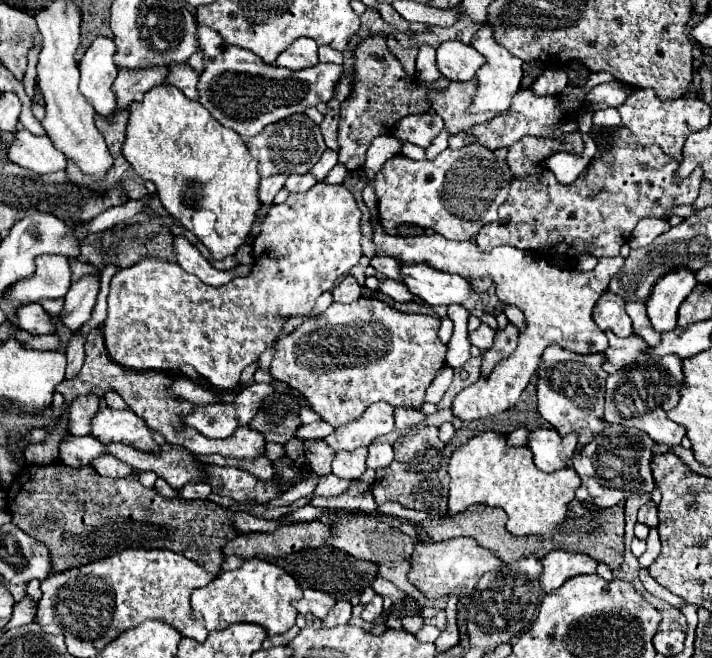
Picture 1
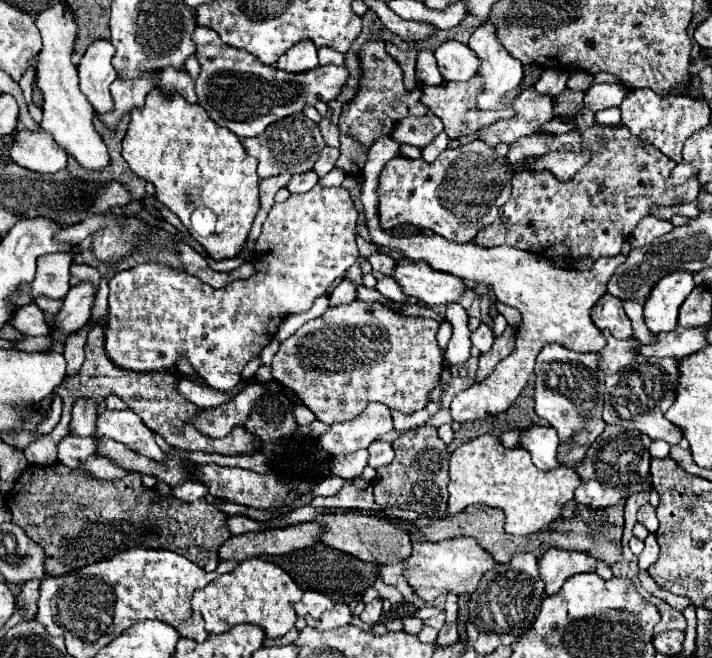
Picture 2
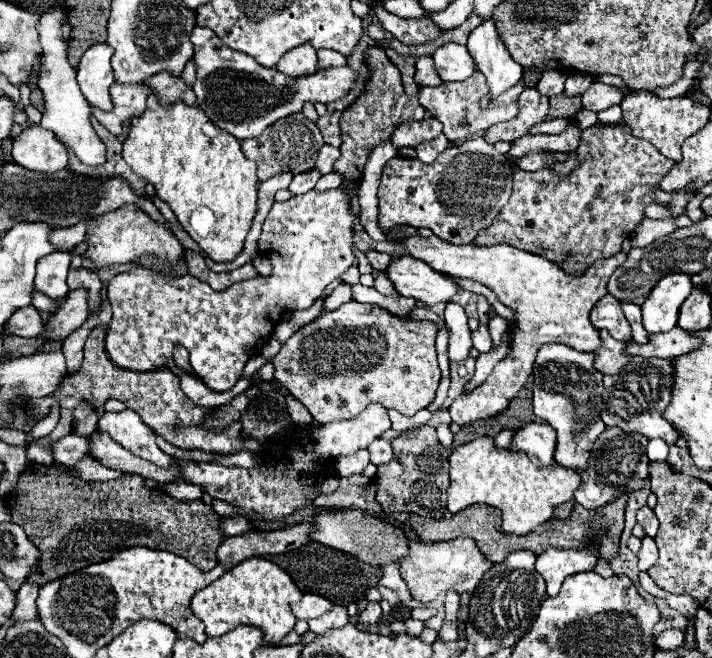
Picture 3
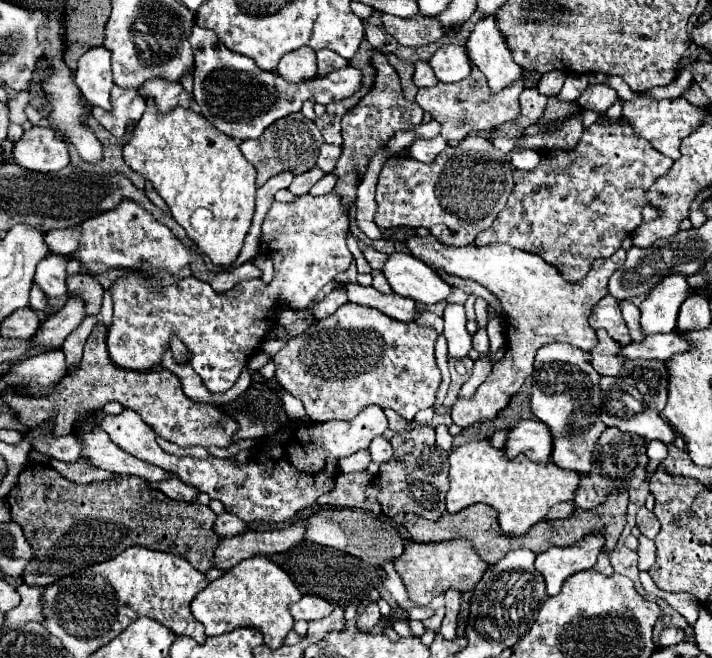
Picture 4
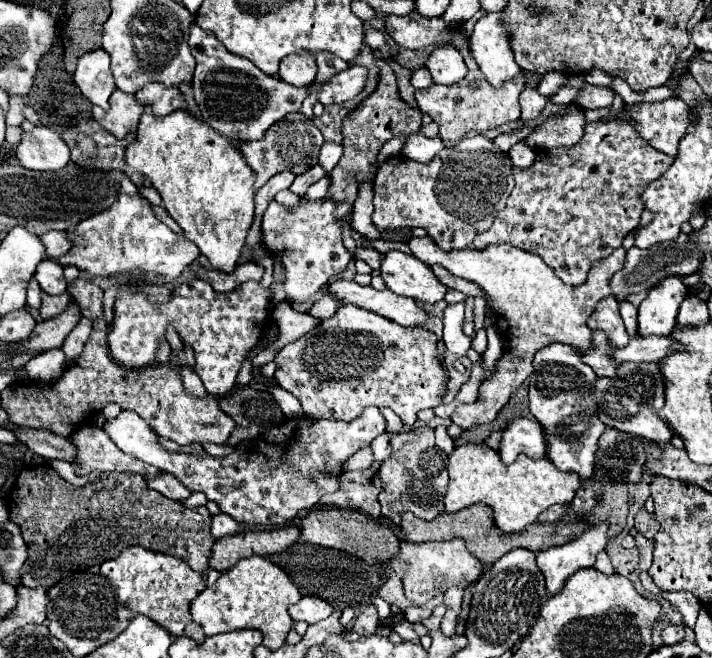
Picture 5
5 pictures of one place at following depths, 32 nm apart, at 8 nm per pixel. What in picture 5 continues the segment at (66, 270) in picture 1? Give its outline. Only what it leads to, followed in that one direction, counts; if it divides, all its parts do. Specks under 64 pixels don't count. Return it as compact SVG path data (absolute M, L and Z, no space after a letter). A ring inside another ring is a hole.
M46 258L40 262L40 268L36 268L36 280L44 292L52 292L52 296L64 294L66 280L64 280L62 272L64 272L64 268L58 262Z

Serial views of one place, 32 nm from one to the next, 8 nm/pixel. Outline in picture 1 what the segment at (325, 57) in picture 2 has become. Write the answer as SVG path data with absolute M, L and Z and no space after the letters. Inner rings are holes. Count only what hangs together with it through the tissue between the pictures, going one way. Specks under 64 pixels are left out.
M320 46L318 48L318 56L320 56L320 62L336 62L336 64L342 64L342 52L336 52L334 48L328 48L328 46Z

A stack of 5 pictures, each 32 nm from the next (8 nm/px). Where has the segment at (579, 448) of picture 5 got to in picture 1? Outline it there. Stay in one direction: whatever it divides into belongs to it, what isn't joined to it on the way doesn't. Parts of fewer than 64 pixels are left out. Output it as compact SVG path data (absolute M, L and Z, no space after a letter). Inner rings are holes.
M548 346L542 352L542 360L536 370L538 414L544 420L548 420L560 432L560 436L578 434L580 448L576 448L576 456L580 456L584 446L604 428L604 420L602 420L604 384L608 374L602 370L602 364L604 364L602 354L590 354L590 362L588 362L588 354L576 354L560 346Z

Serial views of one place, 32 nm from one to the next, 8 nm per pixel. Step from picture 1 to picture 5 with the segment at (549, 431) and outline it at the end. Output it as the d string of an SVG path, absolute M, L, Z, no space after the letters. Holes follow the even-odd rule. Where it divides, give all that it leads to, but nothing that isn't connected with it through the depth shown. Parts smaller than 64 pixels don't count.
M515 418L502 430L500 448L498 448L502 464L512 464L516 456L522 452L532 458L546 456L544 432L536 420Z

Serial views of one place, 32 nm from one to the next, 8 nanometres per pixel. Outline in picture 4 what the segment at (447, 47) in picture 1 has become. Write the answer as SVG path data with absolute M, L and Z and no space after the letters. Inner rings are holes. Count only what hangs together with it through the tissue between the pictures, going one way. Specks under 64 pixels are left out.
M442 44L428 62L432 66L436 80L444 84L460 82L470 74L466 50L458 48L458 44Z

